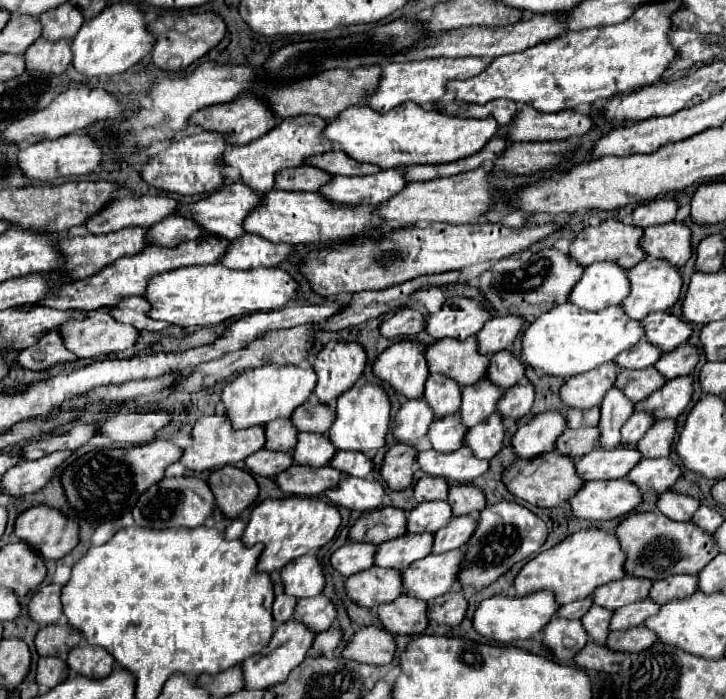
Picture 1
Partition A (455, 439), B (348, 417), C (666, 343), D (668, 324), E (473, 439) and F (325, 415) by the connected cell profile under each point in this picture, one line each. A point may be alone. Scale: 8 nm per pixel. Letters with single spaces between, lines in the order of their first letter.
A
B
C D
E
F

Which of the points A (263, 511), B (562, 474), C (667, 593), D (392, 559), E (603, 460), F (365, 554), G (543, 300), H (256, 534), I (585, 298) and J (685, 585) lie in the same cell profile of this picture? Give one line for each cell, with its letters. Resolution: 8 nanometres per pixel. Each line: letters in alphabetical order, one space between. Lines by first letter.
A H
B
C J
D
E
F
G
I

